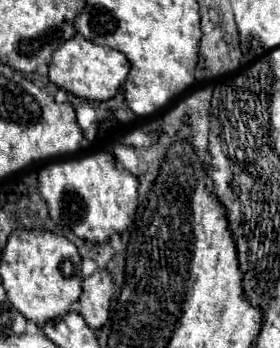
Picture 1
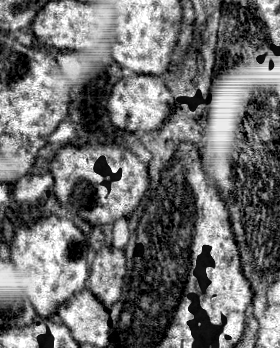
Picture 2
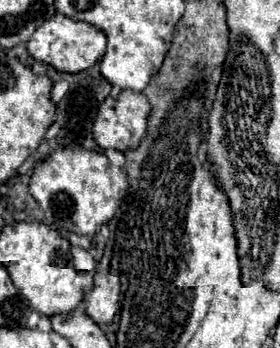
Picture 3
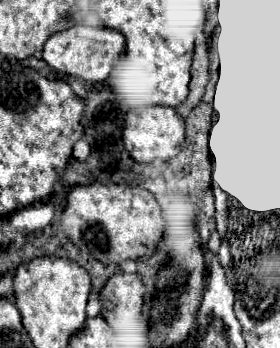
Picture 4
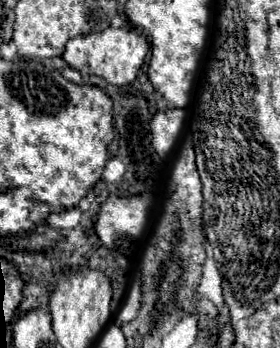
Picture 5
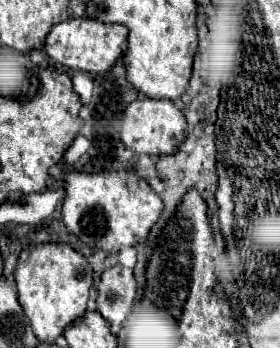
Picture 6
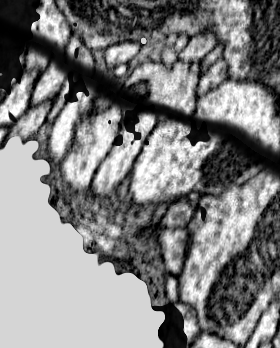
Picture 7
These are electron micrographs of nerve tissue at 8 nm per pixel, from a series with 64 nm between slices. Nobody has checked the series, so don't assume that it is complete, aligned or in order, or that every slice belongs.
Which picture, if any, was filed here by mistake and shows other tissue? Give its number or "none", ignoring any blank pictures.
7

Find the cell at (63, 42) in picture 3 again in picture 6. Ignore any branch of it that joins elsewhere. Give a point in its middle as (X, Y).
(84, 44)

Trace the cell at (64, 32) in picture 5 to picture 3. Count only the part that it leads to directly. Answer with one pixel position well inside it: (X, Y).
(10, 0)

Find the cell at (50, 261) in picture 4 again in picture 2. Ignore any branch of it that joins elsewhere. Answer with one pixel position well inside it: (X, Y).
(50, 255)

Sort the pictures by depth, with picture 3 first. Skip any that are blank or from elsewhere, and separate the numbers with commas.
3, 1, 2, 6, 4, 5

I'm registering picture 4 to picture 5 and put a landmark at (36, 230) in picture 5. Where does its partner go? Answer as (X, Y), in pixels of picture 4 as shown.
(11, 228)

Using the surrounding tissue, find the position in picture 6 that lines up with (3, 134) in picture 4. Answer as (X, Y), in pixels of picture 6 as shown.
(8, 127)

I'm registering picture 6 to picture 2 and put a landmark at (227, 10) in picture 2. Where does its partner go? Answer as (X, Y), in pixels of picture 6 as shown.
(238, 36)

